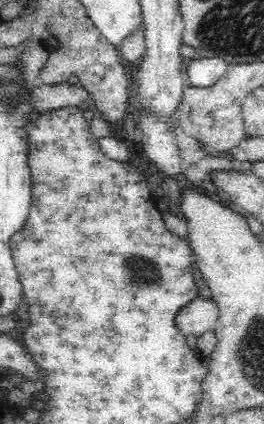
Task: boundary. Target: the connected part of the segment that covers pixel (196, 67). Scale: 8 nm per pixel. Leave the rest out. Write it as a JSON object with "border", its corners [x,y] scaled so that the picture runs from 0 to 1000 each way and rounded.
{"border":[[[826,137],[742,139],[701,146],[701,167],[720,205],[765,208],[807,203],[848,175],[867,156]]]}

